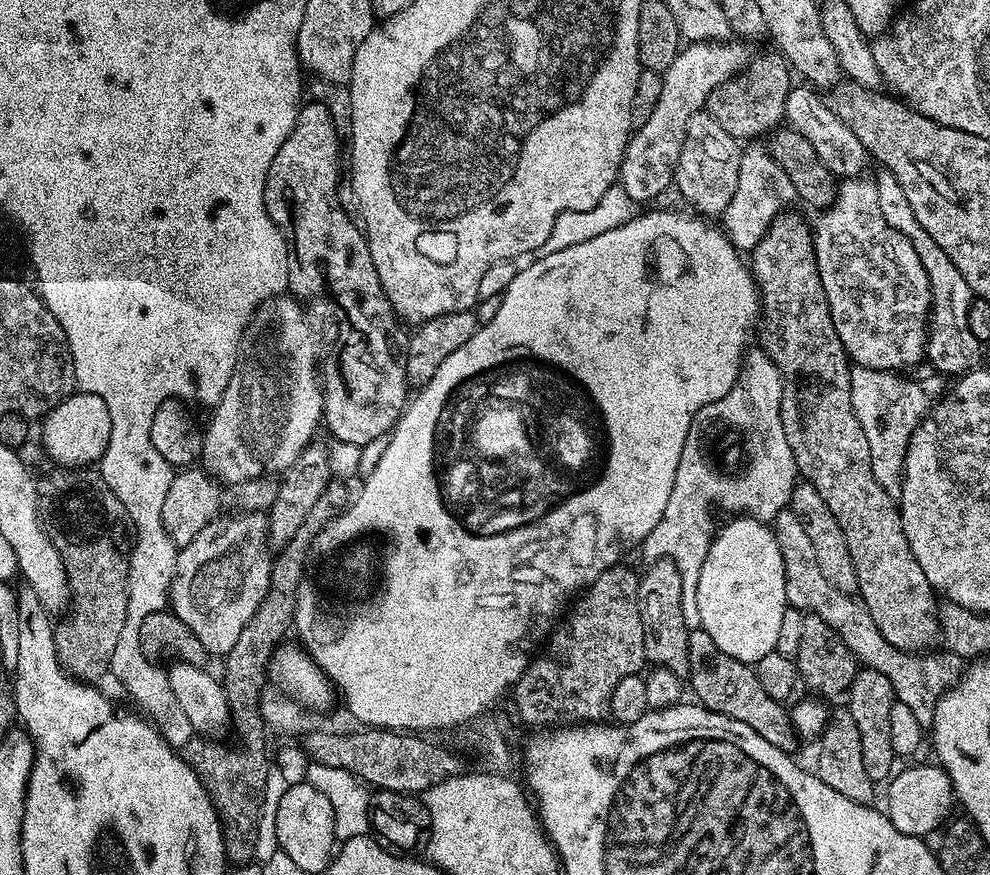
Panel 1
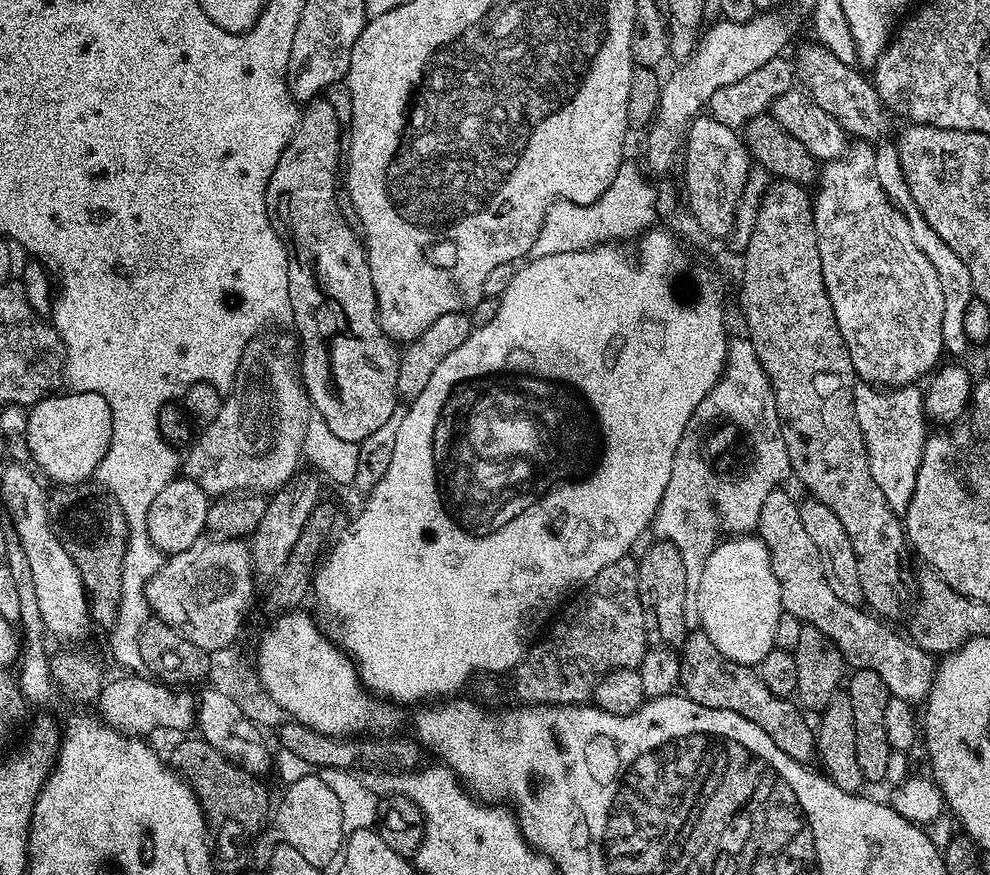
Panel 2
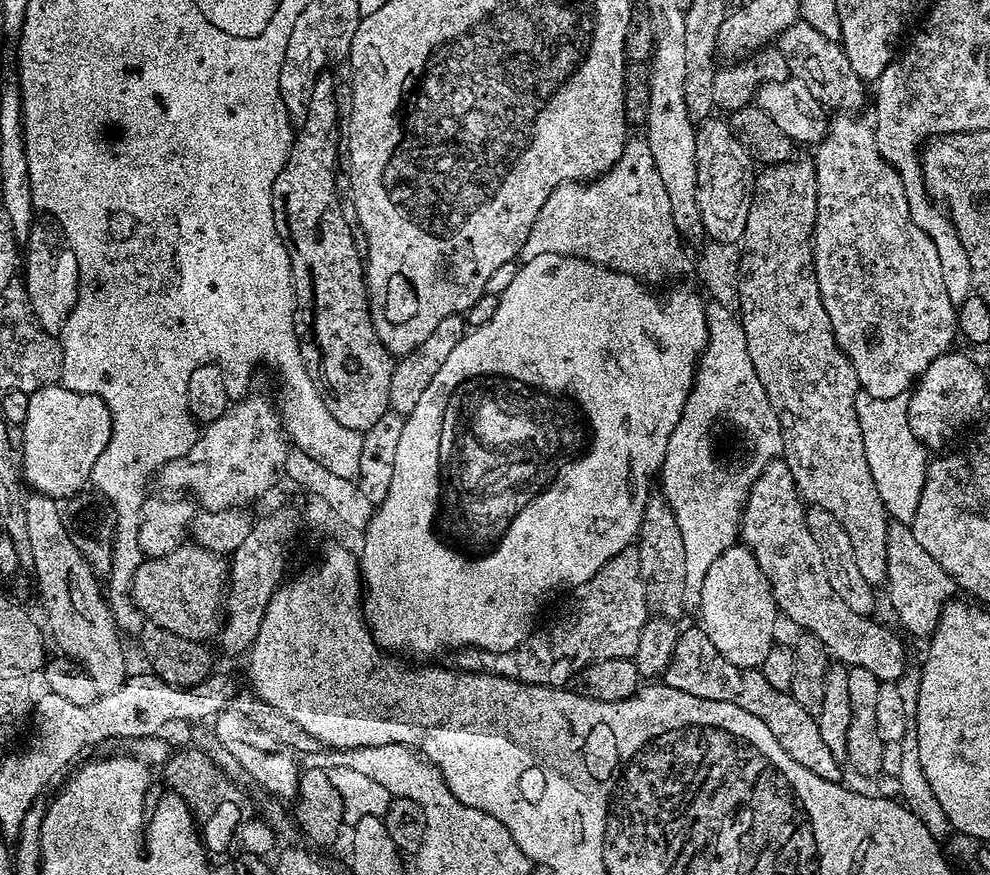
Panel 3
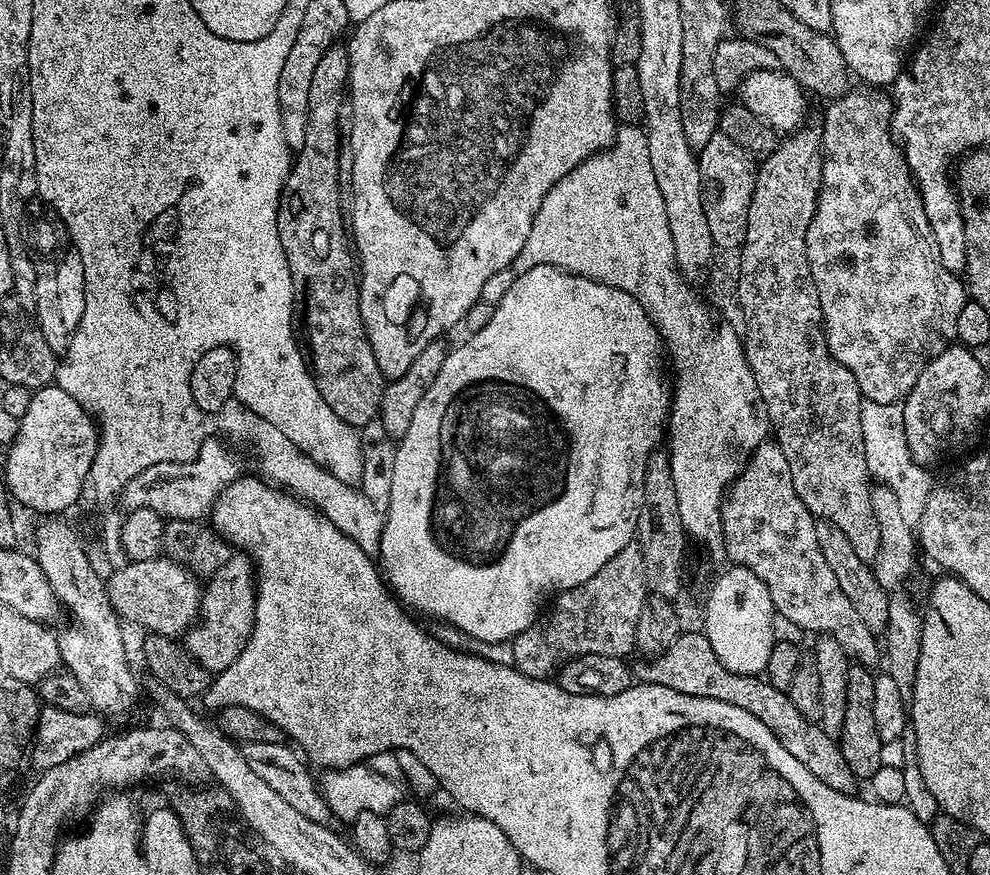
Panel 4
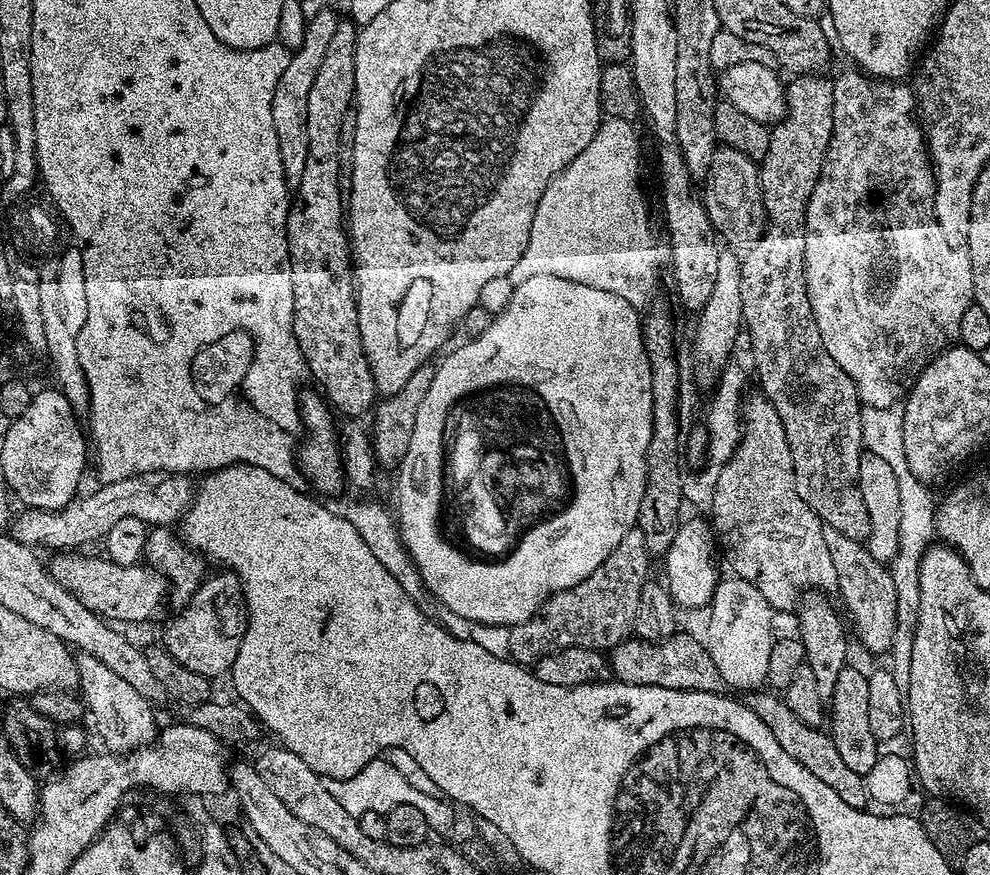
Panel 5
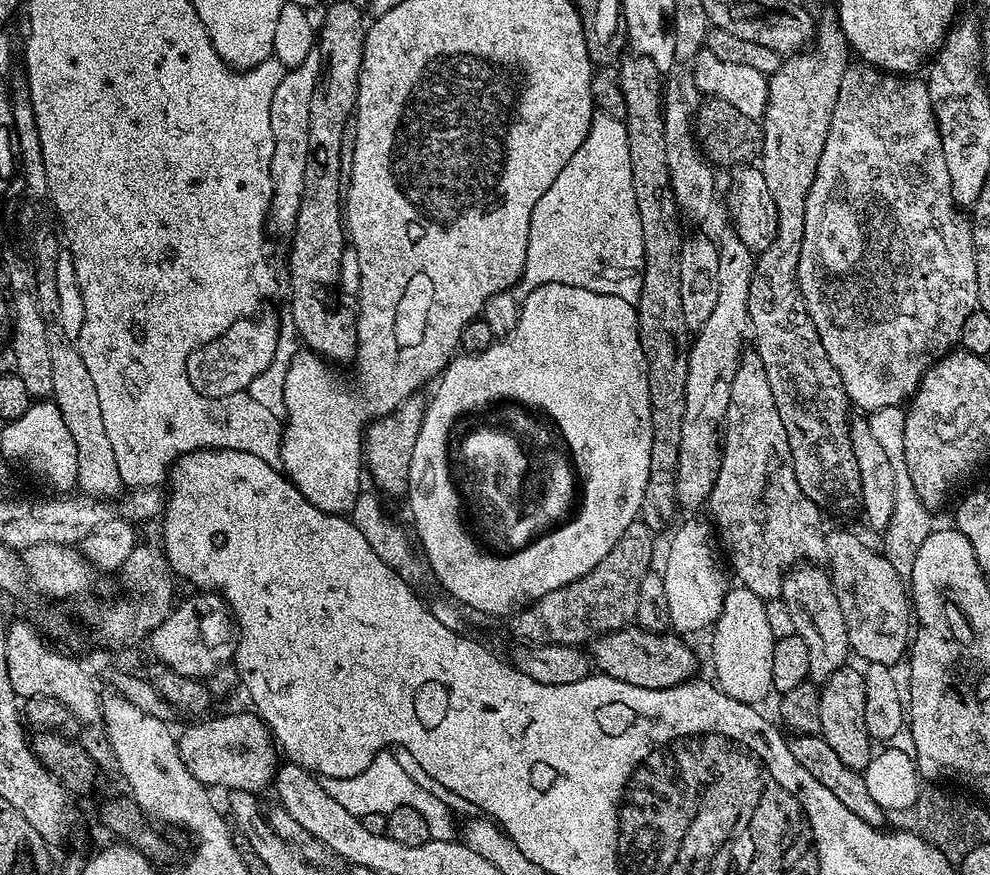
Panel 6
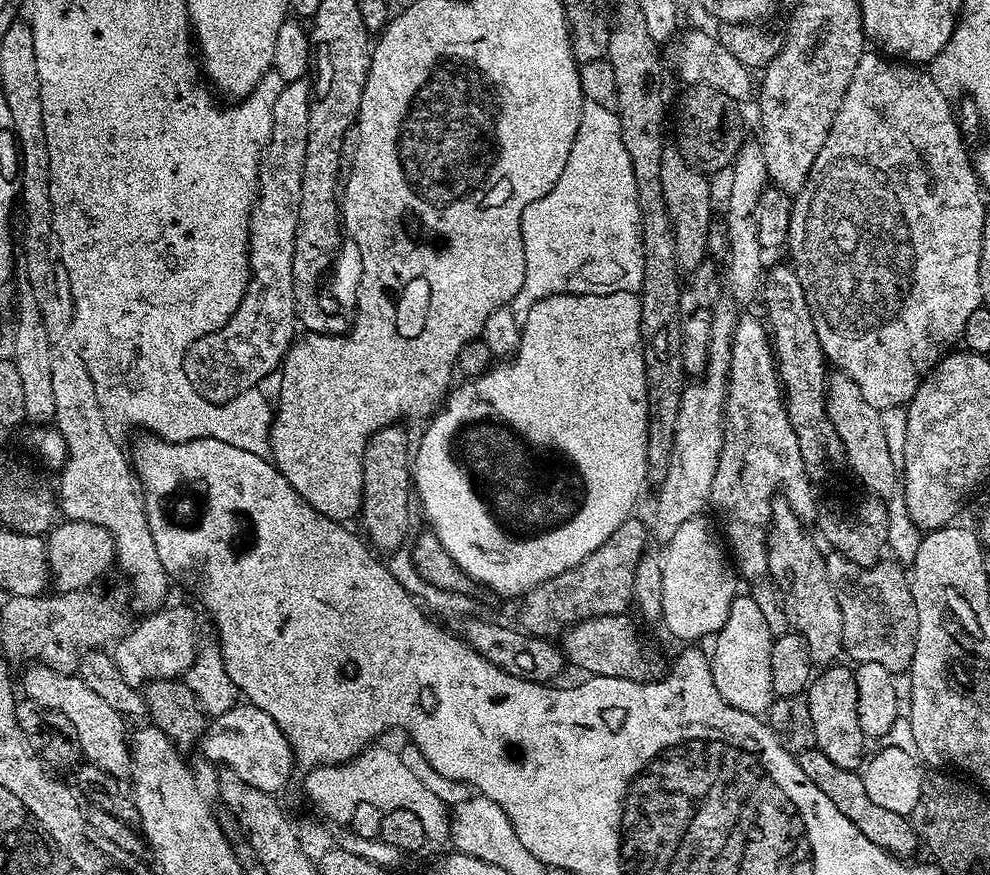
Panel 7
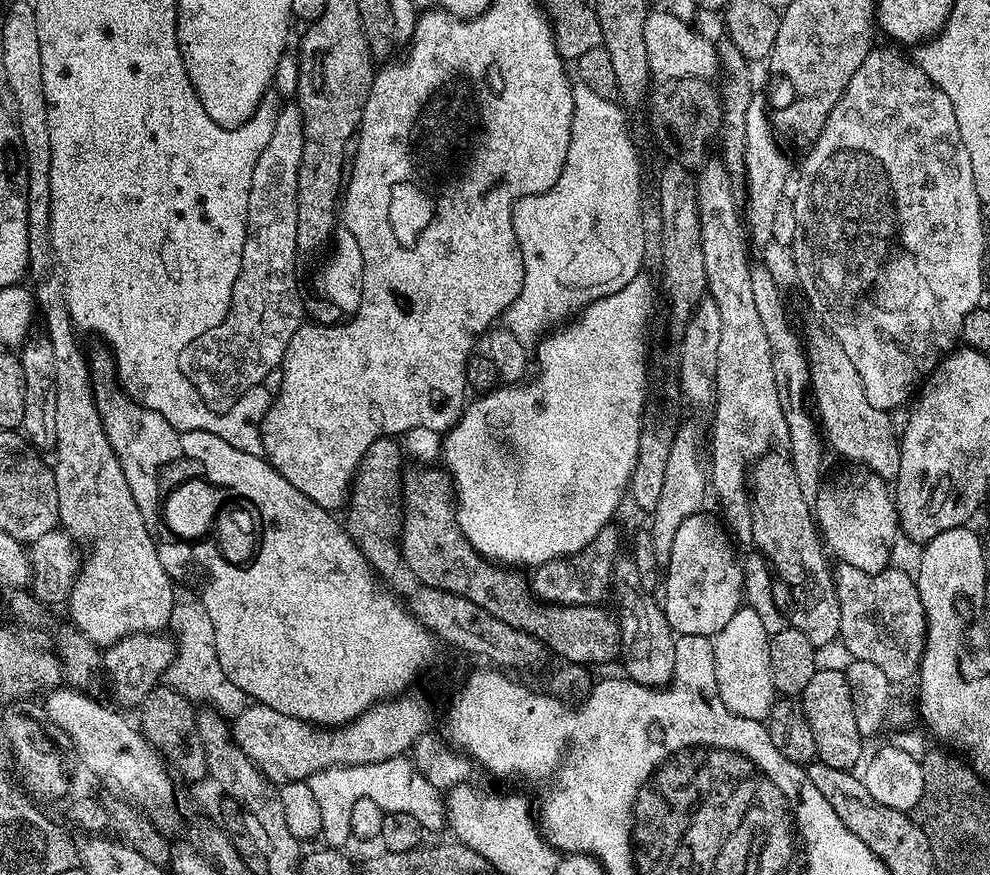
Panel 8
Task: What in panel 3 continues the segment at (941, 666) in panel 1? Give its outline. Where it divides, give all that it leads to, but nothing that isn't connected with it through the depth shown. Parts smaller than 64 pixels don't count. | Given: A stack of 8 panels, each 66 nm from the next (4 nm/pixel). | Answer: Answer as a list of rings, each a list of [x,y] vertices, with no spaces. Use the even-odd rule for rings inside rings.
[[[777,458],[771,464],[766,466],[766,470],[762,470],[762,474],[754,482],[754,486],[748,495],[748,501],[744,504],[744,512],[740,516],[740,534],[739,539],[742,541],[743,547],[750,549],[754,554],[754,558],[758,562],[758,566],[762,570],[764,577],[768,579],[772,585],[772,596],[776,600],[776,607],[781,613],[790,618],[794,618],[794,622],[798,622],[798,626],[804,628],[805,633],[816,636],[827,648],[829,657],[833,661],[847,664],[849,668],[861,668],[862,670],[870,670],[870,674],[874,674],[882,682],[895,682],[904,675],[906,671],[906,663],[904,664],[904,646],[899,638],[895,636],[888,628],[883,628],[880,624],[875,624],[875,619],[863,616],[862,614],[854,614],[854,610],[850,610],[850,606],[846,606],[846,602],[842,602],[842,598],[838,598],[838,594],[834,594],[834,586],[830,586],[830,582],[826,578],[826,562],[822,562],[822,550],[818,550],[818,542],[814,542],[814,534],[810,534],[810,526],[806,526],[805,501],[800,498],[800,491],[796,488],[794,478],[790,474],[787,464],[783,459]]]

